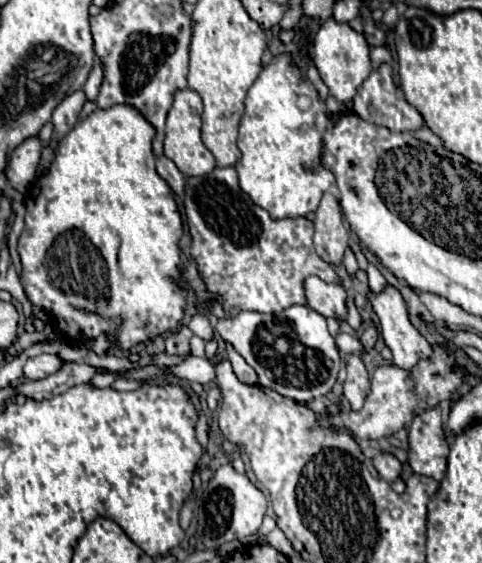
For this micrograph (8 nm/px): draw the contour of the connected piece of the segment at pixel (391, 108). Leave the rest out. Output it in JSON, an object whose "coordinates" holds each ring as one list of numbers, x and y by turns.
{"coordinates":[[383,64,379,70,373,70,371,76,361,84,361,90,357,90,353,98,353,110,361,120,371,122,375,126,385,126,391,132,417,132,419,128,425,126,423,116,413,106,409,108,405,100,397,98,397,88,395,88,389,64]]}

